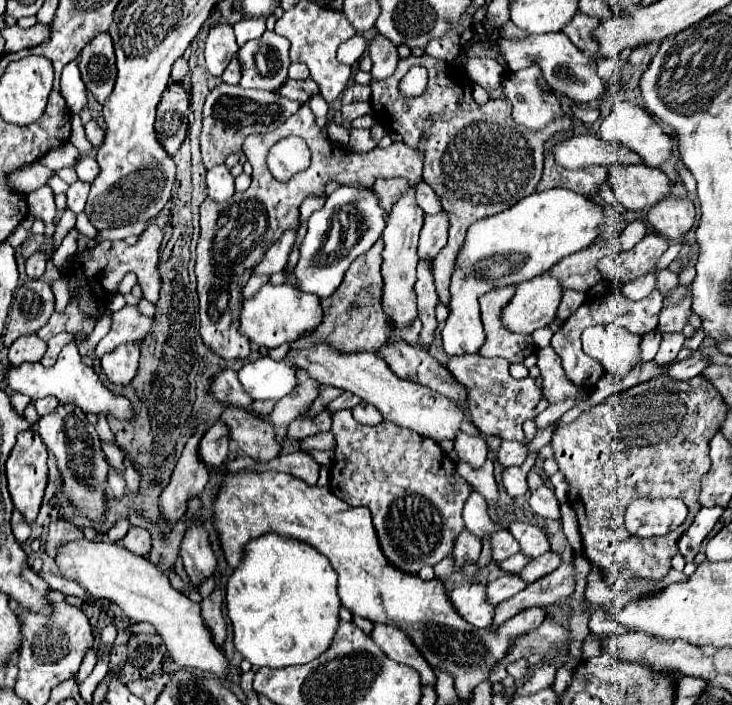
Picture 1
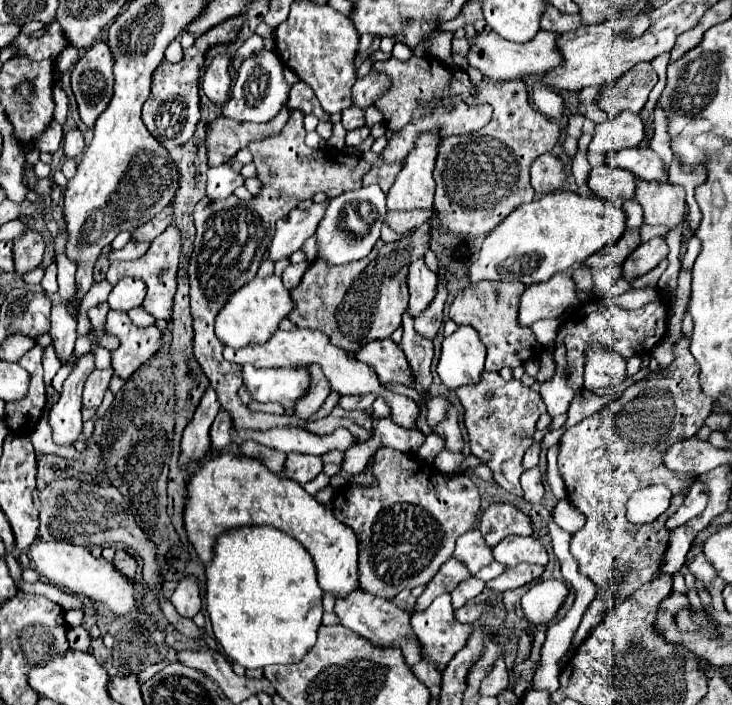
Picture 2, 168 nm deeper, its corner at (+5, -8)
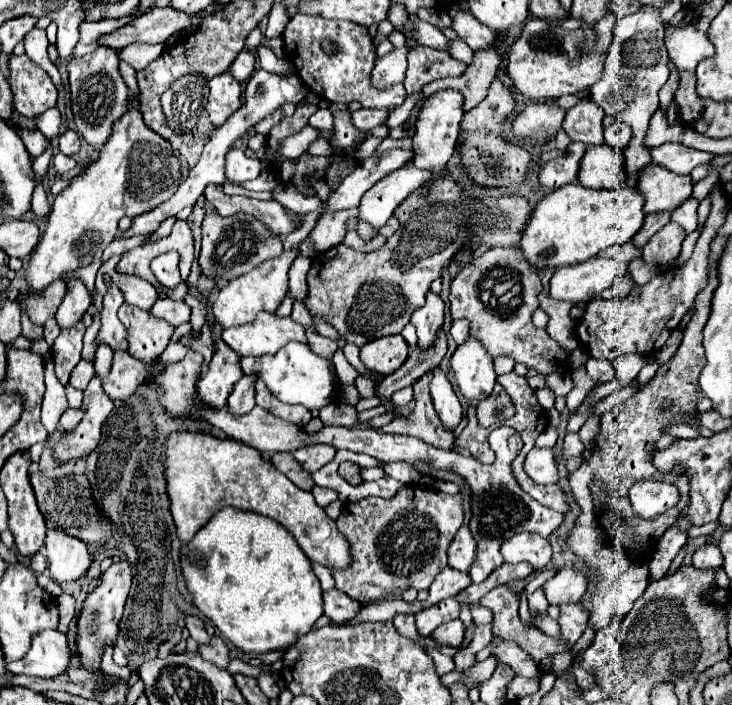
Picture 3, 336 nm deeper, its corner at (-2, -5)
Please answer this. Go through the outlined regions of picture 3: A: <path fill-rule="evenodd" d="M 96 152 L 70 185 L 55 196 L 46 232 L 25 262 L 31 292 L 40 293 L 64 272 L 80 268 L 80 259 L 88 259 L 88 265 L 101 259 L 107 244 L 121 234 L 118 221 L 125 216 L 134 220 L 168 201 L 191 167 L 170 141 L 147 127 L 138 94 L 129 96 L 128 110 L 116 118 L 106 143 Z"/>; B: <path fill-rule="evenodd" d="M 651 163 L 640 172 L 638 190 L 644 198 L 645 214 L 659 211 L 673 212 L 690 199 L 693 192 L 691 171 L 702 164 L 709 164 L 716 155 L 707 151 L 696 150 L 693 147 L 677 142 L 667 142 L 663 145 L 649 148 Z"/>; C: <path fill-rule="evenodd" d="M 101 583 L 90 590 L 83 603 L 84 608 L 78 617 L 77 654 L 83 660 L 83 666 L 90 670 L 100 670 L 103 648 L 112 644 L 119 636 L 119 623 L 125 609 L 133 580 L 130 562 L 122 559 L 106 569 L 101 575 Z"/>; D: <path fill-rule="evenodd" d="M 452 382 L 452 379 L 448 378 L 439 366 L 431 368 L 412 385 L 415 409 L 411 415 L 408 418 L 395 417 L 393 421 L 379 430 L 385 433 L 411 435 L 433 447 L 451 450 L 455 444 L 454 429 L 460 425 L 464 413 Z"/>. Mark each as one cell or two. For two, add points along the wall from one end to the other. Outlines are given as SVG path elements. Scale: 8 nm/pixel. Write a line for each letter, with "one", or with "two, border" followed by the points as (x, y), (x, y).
A: one
B: two, border (651, 162), (656, 165), (665, 166), (675, 174), (689, 175)
C: one
D: two, border (434, 368), (433, 377), (428, 385), (429, 394), (440, 424), (452, 432)

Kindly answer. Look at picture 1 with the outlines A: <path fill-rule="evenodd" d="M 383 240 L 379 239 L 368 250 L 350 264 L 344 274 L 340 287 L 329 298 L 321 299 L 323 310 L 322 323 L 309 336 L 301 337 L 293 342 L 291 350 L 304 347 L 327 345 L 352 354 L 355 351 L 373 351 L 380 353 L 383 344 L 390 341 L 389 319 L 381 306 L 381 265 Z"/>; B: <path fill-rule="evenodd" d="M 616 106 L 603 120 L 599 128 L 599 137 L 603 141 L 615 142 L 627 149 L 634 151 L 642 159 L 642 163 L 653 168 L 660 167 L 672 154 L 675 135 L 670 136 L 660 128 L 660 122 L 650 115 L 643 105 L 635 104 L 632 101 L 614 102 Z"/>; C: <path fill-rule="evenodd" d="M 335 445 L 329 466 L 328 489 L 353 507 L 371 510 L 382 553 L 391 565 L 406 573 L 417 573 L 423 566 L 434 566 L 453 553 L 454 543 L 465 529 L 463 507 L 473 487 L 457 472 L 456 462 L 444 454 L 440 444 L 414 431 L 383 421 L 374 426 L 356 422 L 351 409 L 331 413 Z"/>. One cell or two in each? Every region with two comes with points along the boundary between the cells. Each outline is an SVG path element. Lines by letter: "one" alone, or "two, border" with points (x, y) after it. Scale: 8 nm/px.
A: one
B: one
C: one

